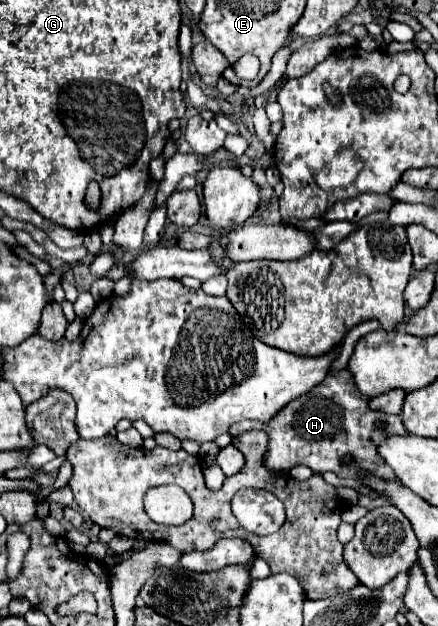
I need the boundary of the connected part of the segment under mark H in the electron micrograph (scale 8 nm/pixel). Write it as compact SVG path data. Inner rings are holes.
M348 370L328 372L328 376L308 394L304 394L304 398L288 402L288 406L284 406L284 410L280 410L280 414L276 414L272 422L258 424L258 428L262 428L270 438L264 464L276 472L288 472L290 468L304 464L314 472L322 474L330 470L340 478L354 478L356 472L364 468L374 472L376 476L394 478L388 464L376 454L376 446L388 434L406 434L406 428L400 416L388 416L370 410L368 400L370 398L360 394ZM376 422L382 422L384 428L380 430ZM348 454L352 462L342 464Z

